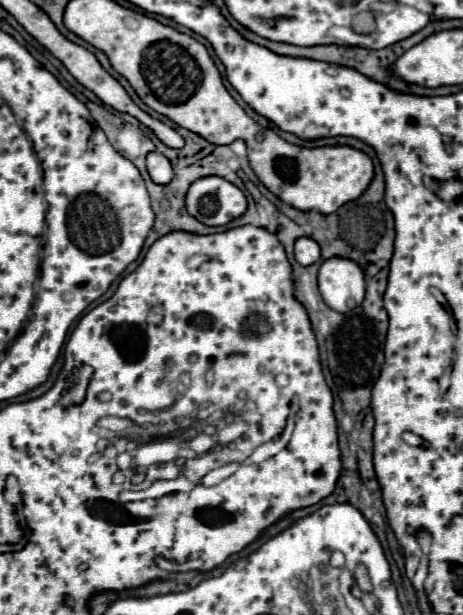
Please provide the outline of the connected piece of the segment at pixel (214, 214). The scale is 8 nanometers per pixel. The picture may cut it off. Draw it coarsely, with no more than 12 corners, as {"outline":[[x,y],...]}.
{"outline":[[219,176],[191,184],[185,206],[207,226],[247,210],[245,194]]}

